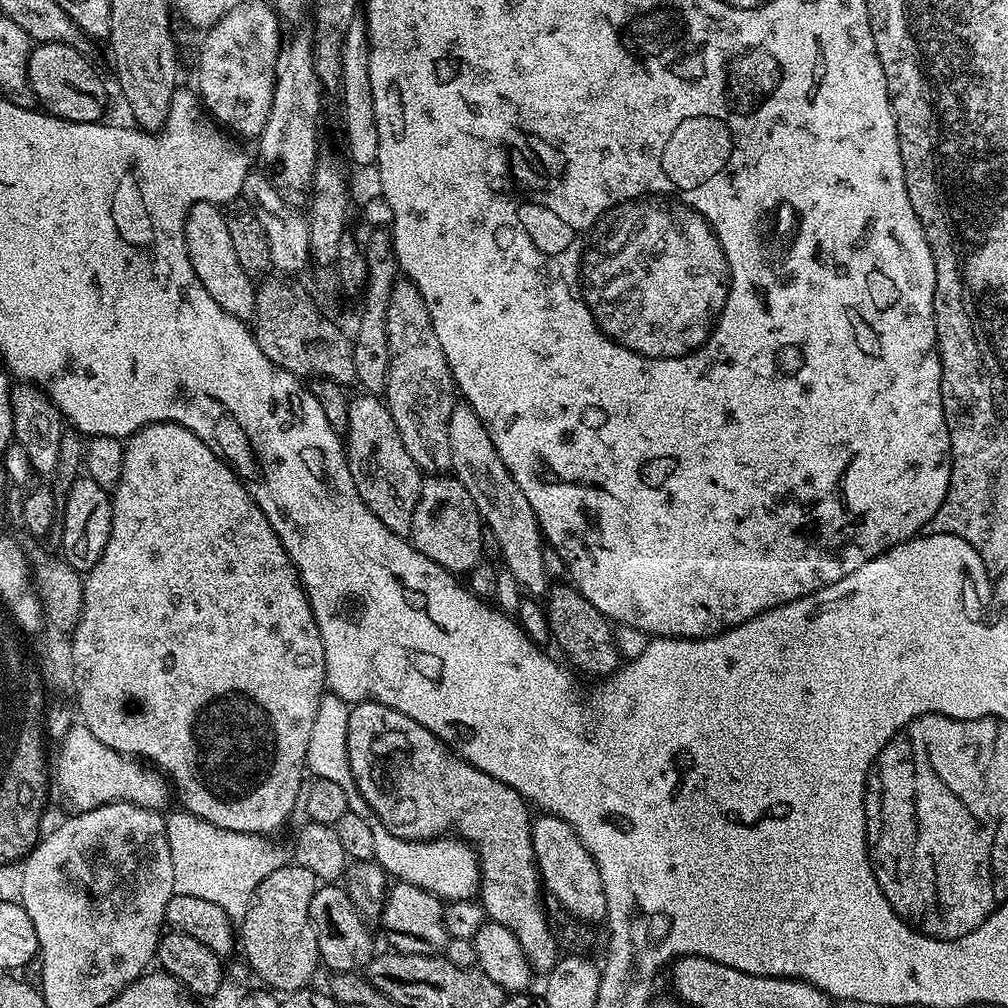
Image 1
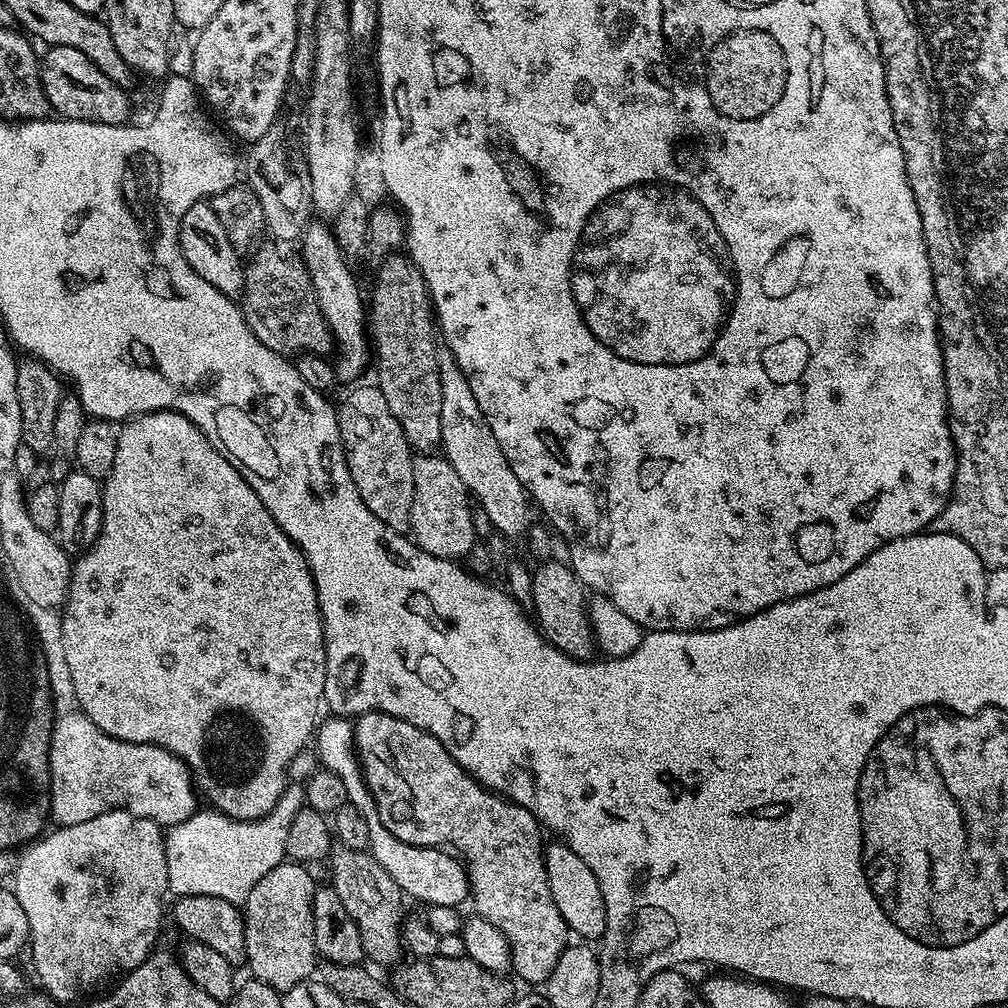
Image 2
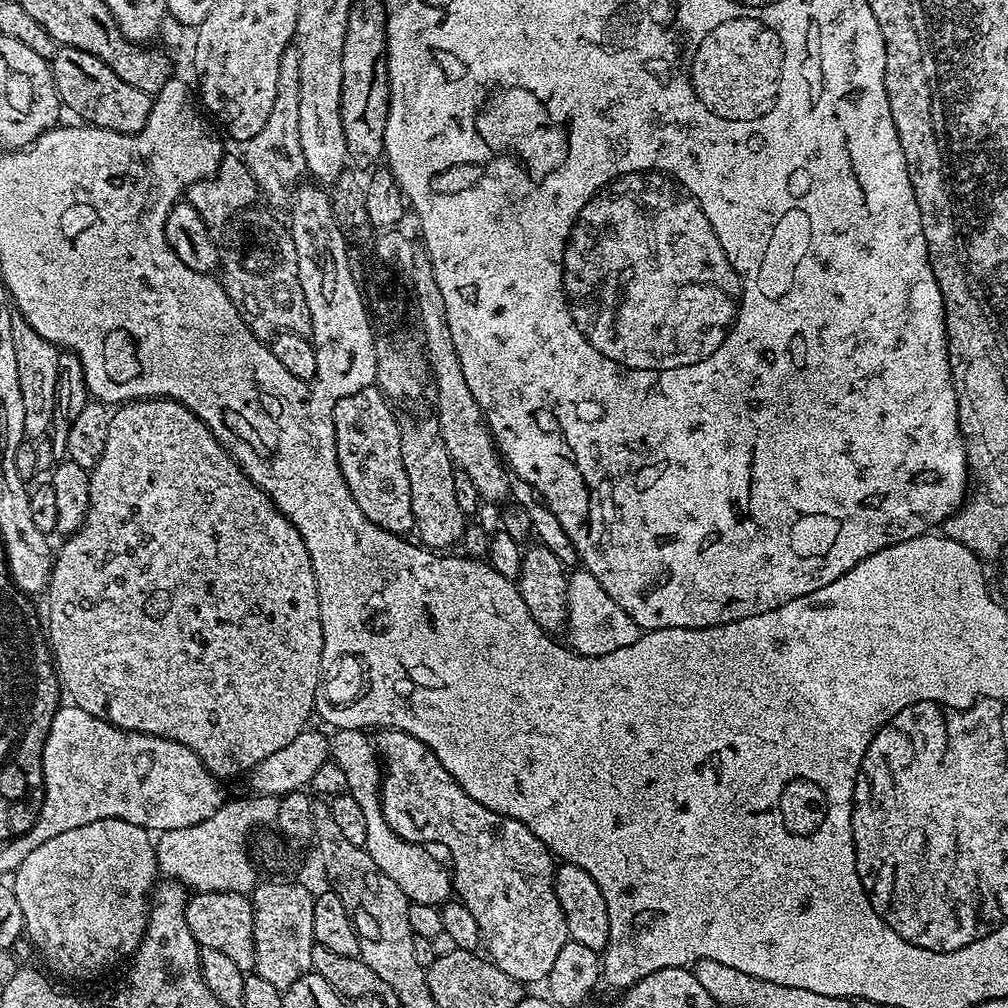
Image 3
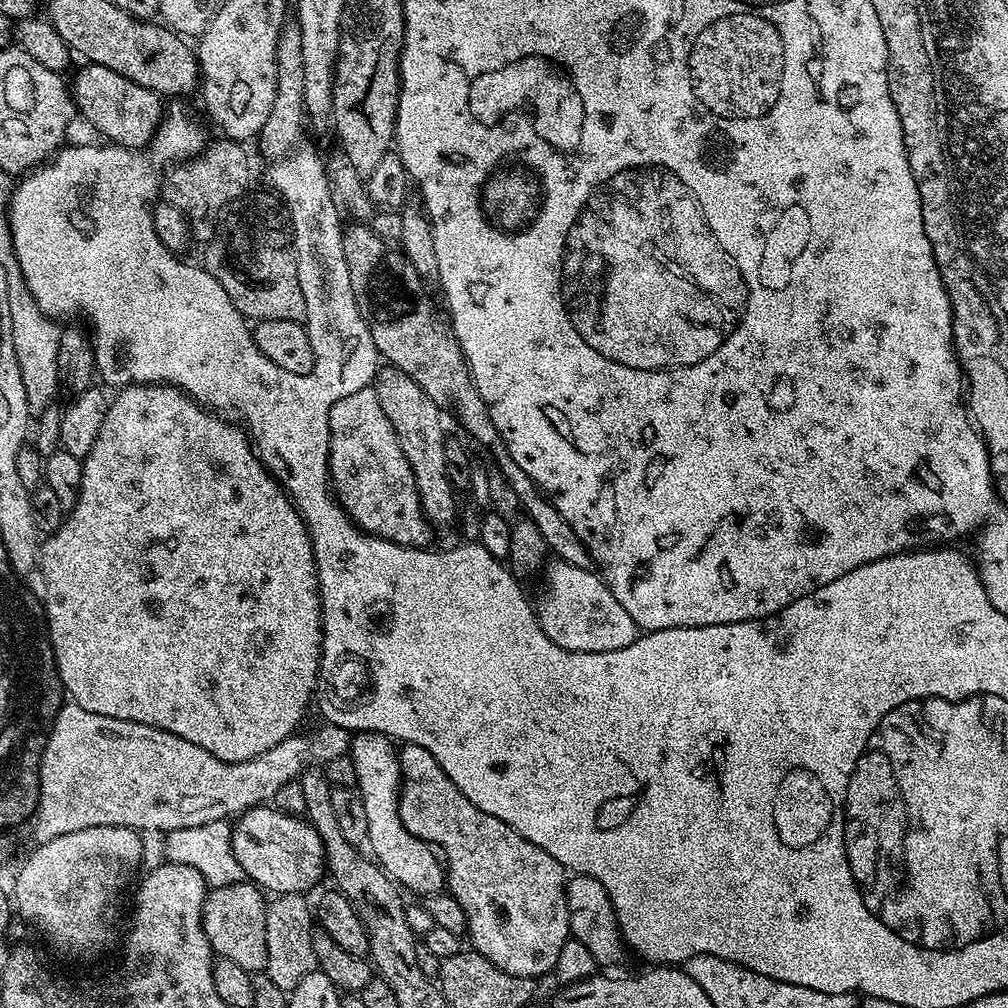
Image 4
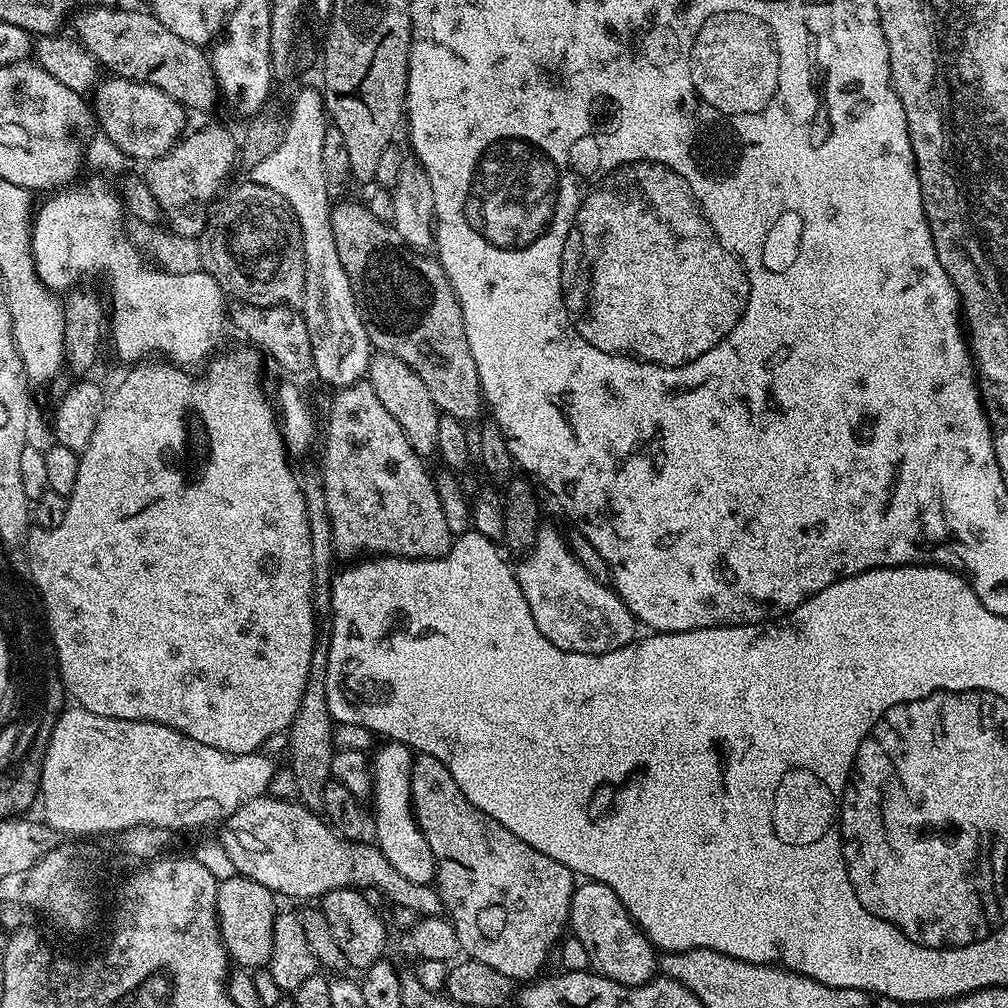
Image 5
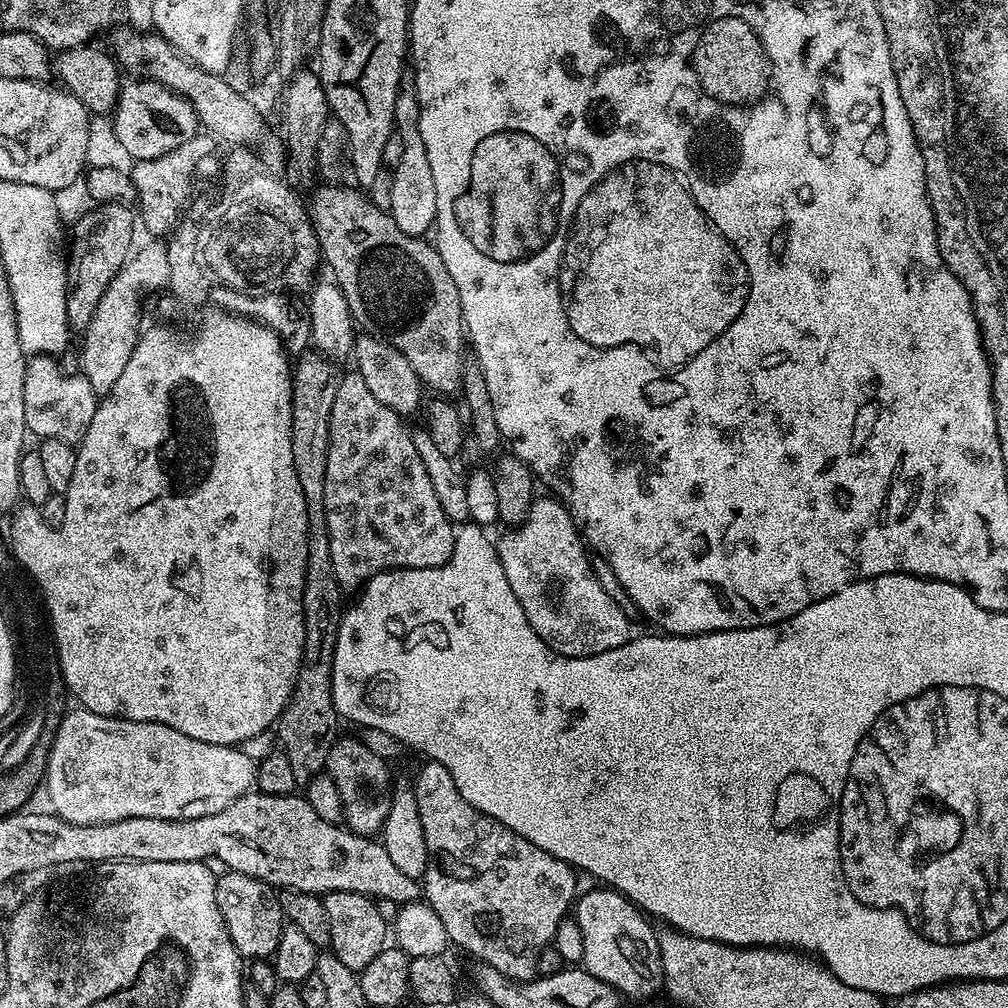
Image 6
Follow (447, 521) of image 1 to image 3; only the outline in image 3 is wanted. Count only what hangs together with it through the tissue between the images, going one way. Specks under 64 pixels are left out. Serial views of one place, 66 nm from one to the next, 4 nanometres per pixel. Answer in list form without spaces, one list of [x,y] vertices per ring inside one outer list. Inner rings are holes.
[[[435,415],[421,420],[404,420],[400,434],[402,442],[402,466],[406,466],[406,478],[410,478],[410,506],[414,514],[414,532],[419,543],[433,550],[448,550],[451,544],[459,545],[465,539],[464,516],[454,496],[454,474],[446,442],[442,442],[440,427]]]

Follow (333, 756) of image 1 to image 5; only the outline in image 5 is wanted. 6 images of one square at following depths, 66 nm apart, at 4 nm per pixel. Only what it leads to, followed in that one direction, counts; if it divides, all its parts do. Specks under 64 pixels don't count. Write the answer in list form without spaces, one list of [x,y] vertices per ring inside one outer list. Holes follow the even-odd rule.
[[[385,739],[384,744],[375,749],[370,756],[372,770],[372,794],[370,803],[376,807],[376,837],[374,843],[382,854],[386,854],[386,862],[398,870],[398,874],[409,882],[432,884],[436,879],[436,859],[430,850],[430,842],[420,832],[416,824],[416,815],[412,812],[413,749],[397,740]]]

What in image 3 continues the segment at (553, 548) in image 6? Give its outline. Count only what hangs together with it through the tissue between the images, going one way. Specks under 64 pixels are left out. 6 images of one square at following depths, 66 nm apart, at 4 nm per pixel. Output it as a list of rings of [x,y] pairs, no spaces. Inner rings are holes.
[[[583,570],[574,573],[569,577],[566,602],[569,647],[580,656],[600,657],[636,642],[642,635],[642,629],[626,614],[626,610],[623,610],[614,598],[610,598],[592,574]]]

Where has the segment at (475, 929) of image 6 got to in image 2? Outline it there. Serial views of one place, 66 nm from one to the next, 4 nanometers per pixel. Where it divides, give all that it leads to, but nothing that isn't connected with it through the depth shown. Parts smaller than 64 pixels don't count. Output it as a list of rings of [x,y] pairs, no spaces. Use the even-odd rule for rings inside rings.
[[[367,712],[355,717],[354,731],[356,733],[356,754],[360,758],[360,768],[364,771],[366,786],[378,806],[378,818],[382,822],[382,826],[386,826],[386,830],[390,834],[394,834],[407,844],[419,844],[421,846],[448,846],[444,844],[453,844],[460,851],[461,857],[459,856],[459,859],[468,873],[470,904],[476,907],[473,908],[475,915],[486,918],[486,922],[496,926],[506,938],[511,971],[513,973],[516,971],[528,984],[543,985],[550,978],[550,974],[554,974],[554,966],[558,966],[558,958],[570,943],[570,933],[568,923],[564,921],[562,914],[558,914],[558,906],[554,906],[554,898],[550,898],[550,886],[548,885],[548,875],[544,865],[545,845],[540,844],[542,826],[534,818],[534,814],[530,814],[530,810],[526,810],[521,804],[513,804],[511,800],[495,792],[487,791],[470,773],[462,770],[462,766],[458,766],[458,762],[454,762],[452,755],[432,734],[426,734],[426,730],[418,730],[418,726],[410,726],[410,722],[406,722],[402,718],[394,718],[390,714],[382,714],[381,712]]]

